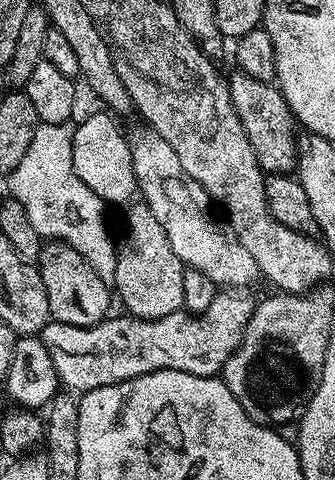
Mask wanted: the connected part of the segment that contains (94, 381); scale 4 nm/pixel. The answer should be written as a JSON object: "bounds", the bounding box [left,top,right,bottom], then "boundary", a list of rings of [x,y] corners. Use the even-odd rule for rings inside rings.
{"bounds":[39,293,254,393],"boundary":[[[218,293],[214,297],[214,301],[210,301],[210,307],[200,314],[192,314],[183,309],[170,313],[166,317],[161,319],[138,319],[127,313],[120,313],[120,316],[109,317],[104,319],[101,323],[96,323],[92,327],[79,327],[78,325],[66,325],[65,323],[58,323],[50,321],[41,329],[39,333],[40,340],[46,345],[46,349],[50,349],[50,357],[54,359],[54,369],[58,373],[61,384],[69,392],[83,393],[86,391],[93,391],[98,389],[102,385],[114,385],[115,383],[121,383],[127,379],[133,379],[134,377],[142,377],[146,373],[154,373],[155,371],[181,371],[182,373],[194,373],[198,377],[206,377],[207,375],[216,377],[224,370],[224,362],[236,352],[240,347],[240,342],[244,336],[244,330],[248,324],[248,318],[252,315],[252,308],[254,306],[253,300],[243,299],[243,294],[240,293]]]}

